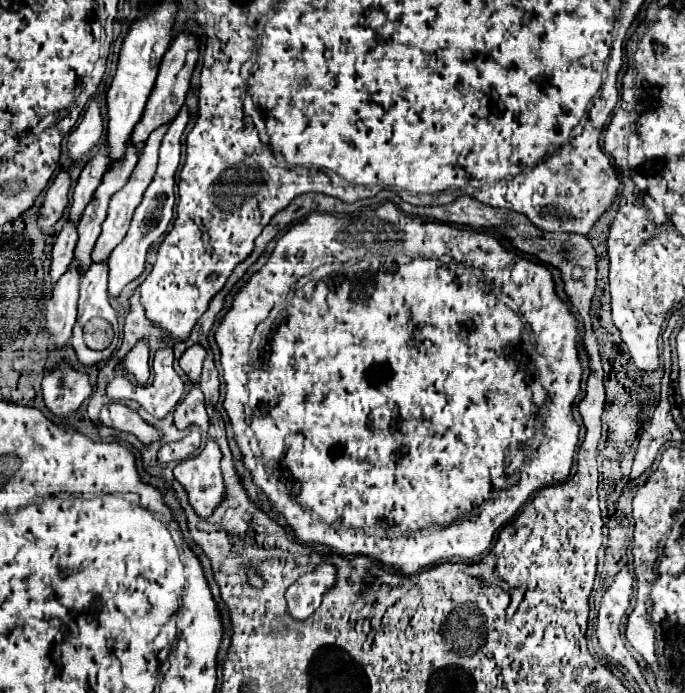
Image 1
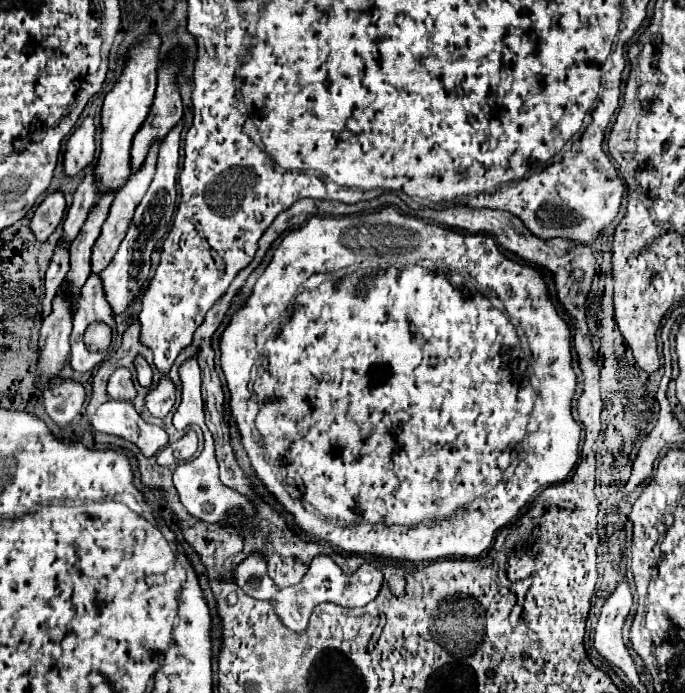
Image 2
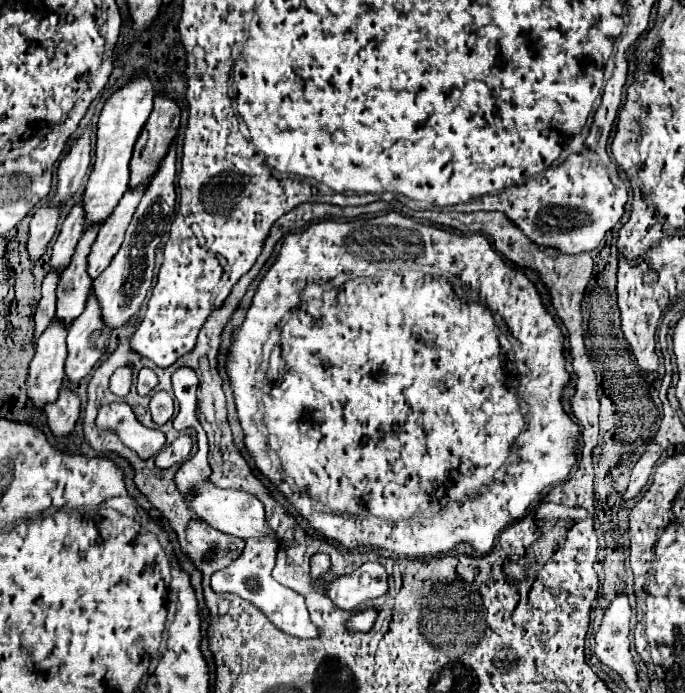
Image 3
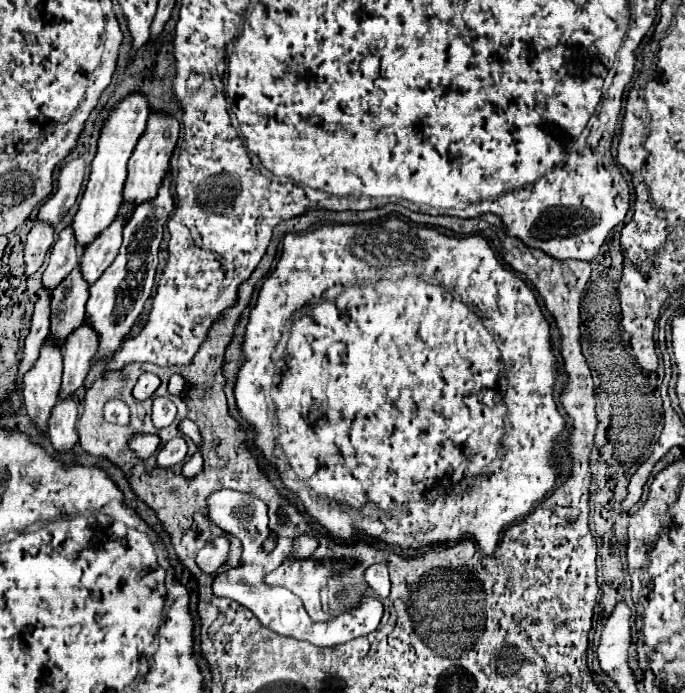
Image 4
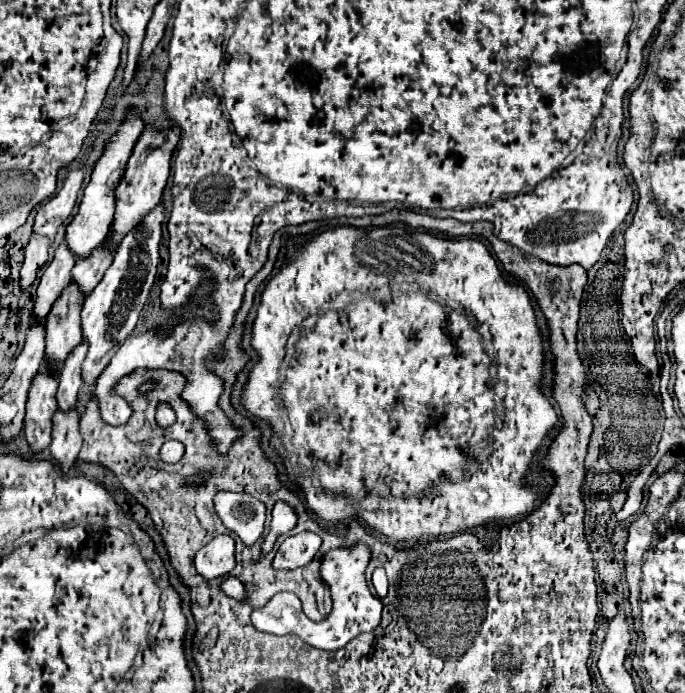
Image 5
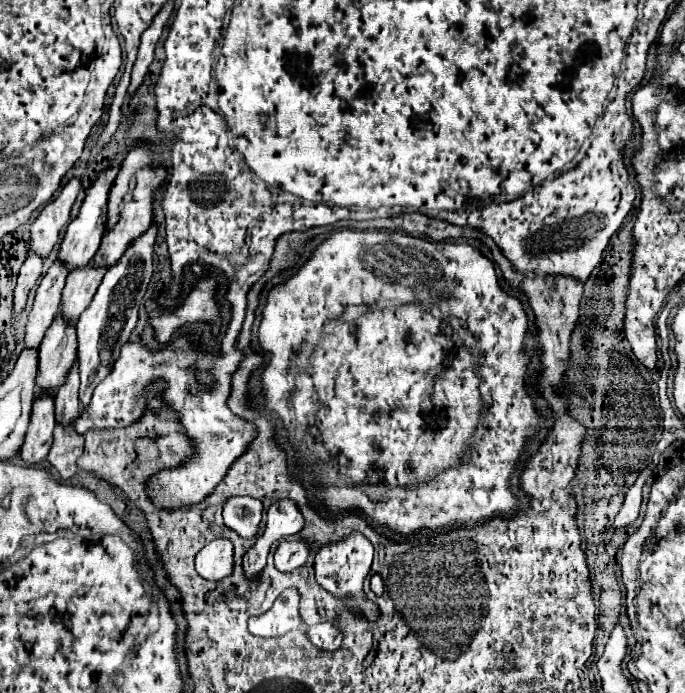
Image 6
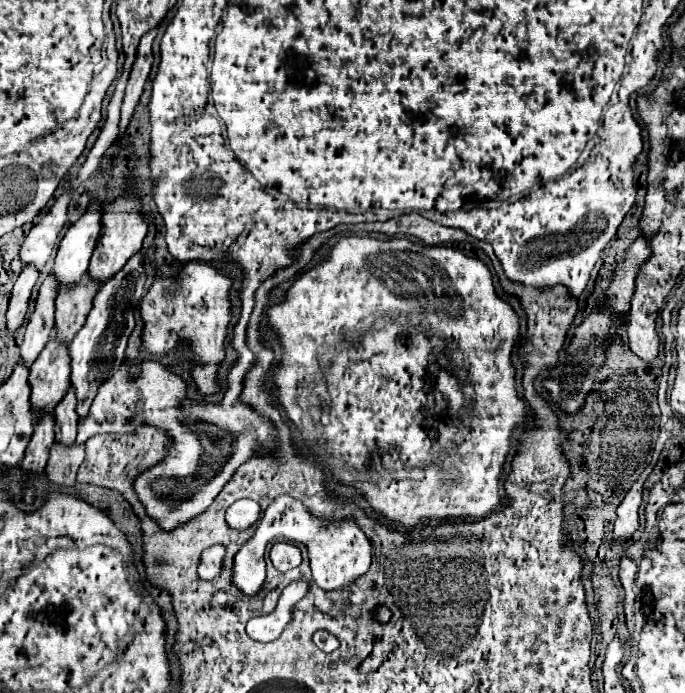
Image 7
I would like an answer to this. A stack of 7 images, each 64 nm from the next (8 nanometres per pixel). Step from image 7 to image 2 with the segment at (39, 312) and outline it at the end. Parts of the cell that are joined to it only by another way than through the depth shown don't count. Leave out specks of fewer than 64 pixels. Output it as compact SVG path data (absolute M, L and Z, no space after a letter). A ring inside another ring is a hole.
M90 168L88 174L82 178L82 184L80 184L78 192L74 194L72 206L66 212L66 218L64 218L64 224L62 224L64 232L62 232L60 242L72 244L76 240L80 228L84 226L84 222L88 218L90 208L94 206L94 200L96 200L96 196L92 196L92 168Z

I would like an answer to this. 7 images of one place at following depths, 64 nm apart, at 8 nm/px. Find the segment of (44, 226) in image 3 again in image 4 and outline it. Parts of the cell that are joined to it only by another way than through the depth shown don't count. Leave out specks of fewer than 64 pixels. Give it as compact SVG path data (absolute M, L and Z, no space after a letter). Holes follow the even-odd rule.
M34 224L28 234L26 248L24 248L24 260L26 260L24 274L26 274L26 278L32 276L34 272L38 272L38 268L44 264L46 254L52 244L54 244L54 230L44 228L44 224Z

